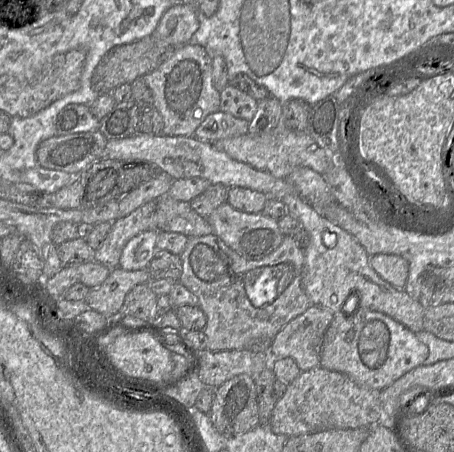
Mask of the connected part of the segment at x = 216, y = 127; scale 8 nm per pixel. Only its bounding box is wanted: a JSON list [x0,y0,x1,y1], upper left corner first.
[194,110,249,143]

